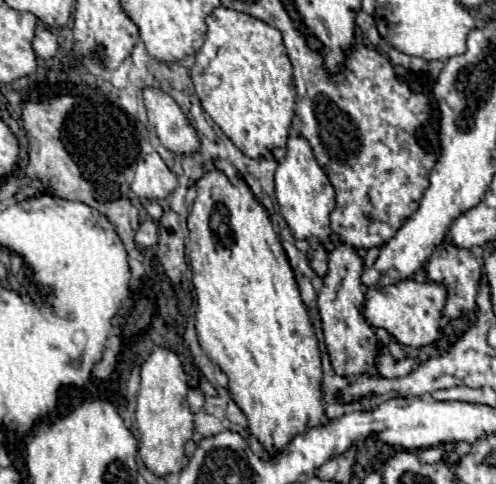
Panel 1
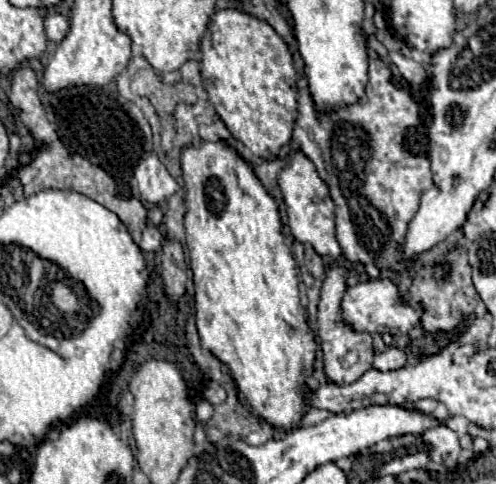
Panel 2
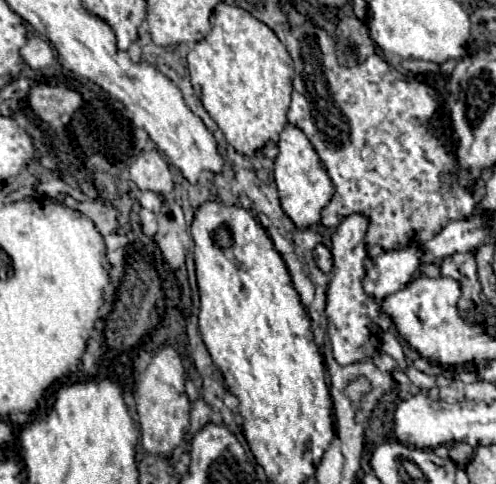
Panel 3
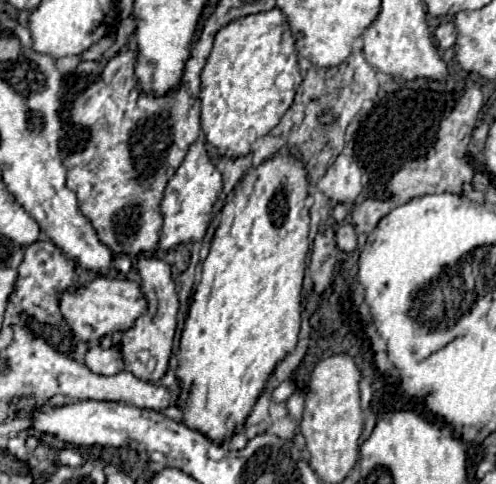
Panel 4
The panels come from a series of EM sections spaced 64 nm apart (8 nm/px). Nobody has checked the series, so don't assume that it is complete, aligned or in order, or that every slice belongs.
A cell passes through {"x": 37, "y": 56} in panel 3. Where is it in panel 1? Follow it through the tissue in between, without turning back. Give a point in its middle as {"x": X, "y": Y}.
{"x": 45, "y": 43}

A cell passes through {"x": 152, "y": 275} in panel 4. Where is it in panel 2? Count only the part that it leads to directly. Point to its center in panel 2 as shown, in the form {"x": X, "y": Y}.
{"x": 338, "y": 339}

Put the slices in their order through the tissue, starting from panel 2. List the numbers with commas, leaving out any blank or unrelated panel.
2, 4, 1, 3

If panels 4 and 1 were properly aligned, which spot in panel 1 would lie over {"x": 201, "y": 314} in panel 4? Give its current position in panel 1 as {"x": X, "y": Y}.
{"x": 294, "y": 314}

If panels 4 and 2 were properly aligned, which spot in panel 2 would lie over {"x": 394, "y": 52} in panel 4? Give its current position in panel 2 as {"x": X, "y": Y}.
{"x": 101, "y": 52}

